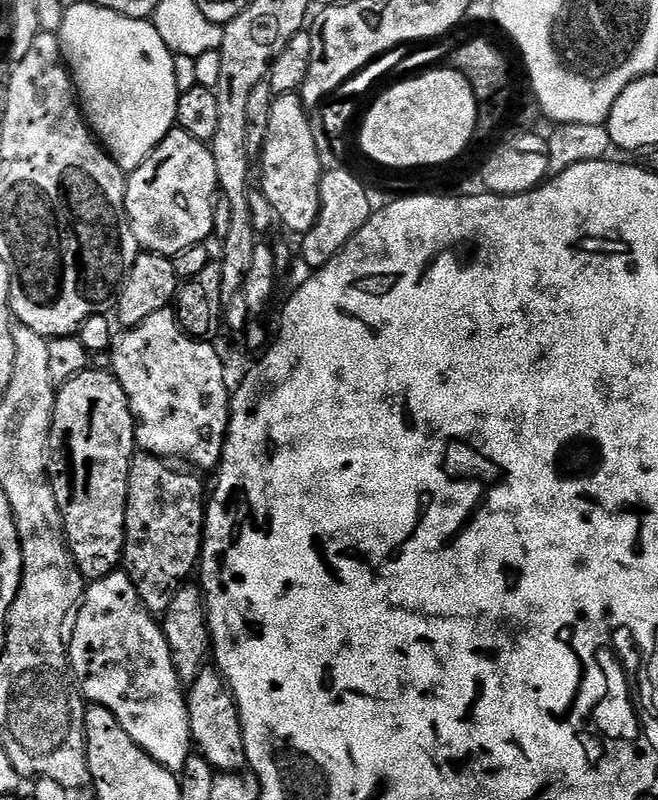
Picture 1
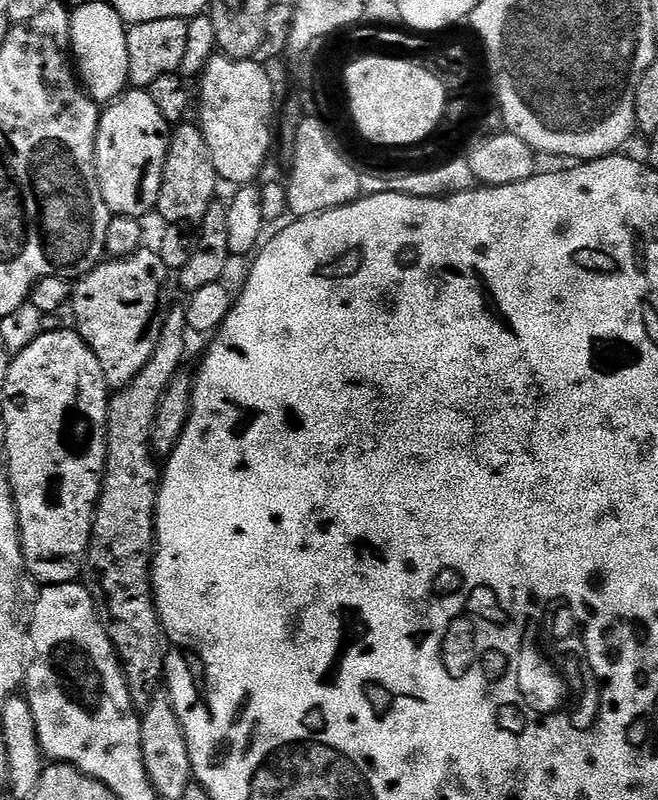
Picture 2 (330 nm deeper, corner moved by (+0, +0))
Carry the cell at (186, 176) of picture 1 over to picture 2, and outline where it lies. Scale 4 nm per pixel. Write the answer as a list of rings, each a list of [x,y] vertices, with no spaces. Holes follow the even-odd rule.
[[[125,91],[101,111],[96,135],[96,177],[109,212],[117,216],[144,218],[148,211],[151,213],[155,209],[162,190],[164,167],[168,161],[169,141],[170,125],[162,110],[158,110],[158,106],[154,103],[151,91]]]

